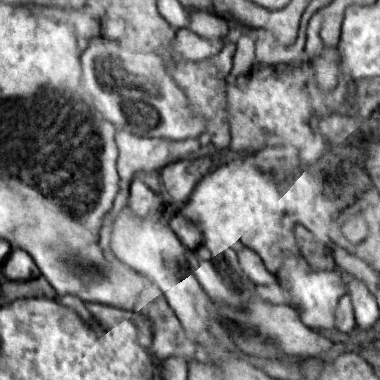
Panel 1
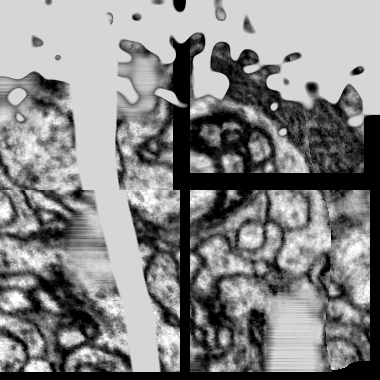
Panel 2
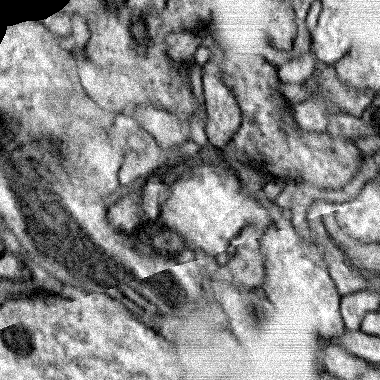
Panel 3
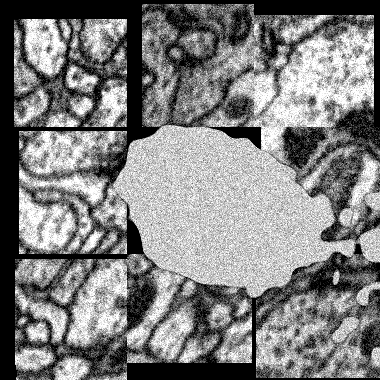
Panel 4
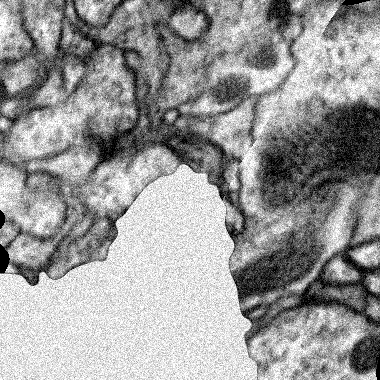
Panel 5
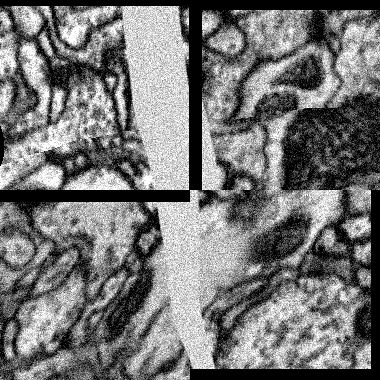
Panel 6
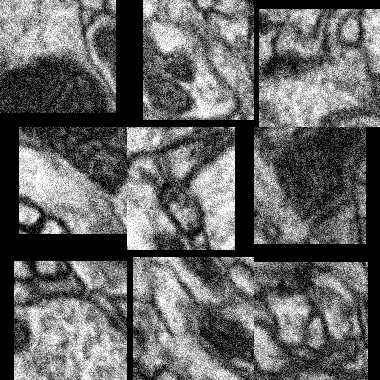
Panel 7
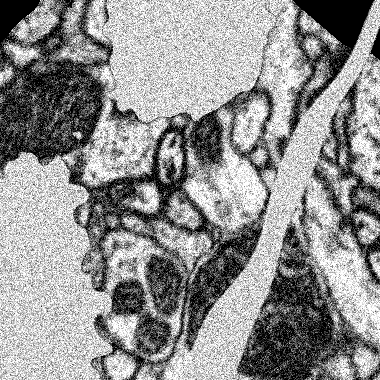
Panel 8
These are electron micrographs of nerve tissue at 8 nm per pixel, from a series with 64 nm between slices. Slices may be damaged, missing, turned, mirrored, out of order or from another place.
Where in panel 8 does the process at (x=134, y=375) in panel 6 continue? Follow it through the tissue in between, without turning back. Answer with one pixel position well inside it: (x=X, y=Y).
(x=251, y=111)

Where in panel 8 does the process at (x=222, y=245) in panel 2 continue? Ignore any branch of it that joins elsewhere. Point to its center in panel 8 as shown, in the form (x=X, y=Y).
(x=142, y=303)

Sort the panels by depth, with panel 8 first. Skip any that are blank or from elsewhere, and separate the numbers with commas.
8, 7, 1, 6, 5, 4, 3, 2

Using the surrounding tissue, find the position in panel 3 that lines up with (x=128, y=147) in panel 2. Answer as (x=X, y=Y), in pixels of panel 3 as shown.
(x=248, y=260)

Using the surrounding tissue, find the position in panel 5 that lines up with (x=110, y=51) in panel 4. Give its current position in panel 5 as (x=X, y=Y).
(x=105, y=18)

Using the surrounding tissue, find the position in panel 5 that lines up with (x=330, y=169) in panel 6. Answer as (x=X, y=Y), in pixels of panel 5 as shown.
(x=304, y=177)

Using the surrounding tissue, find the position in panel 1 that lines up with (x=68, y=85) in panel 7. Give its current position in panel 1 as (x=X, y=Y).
(x=65, y=110)

